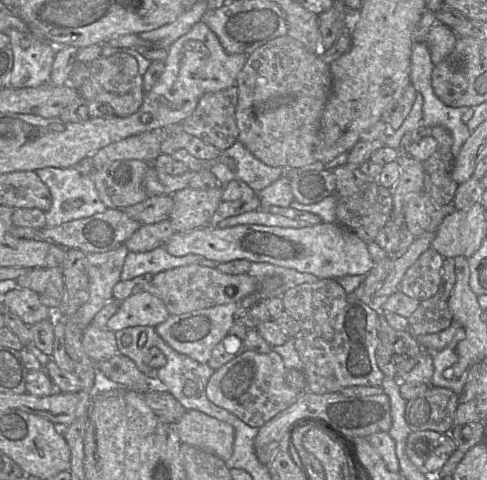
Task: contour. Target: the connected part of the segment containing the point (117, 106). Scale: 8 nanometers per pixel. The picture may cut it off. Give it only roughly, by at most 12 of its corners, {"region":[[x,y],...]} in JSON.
{"region":[[123,52],[76,61],[69,84],[88,102],[132,115],[138,62]]}

